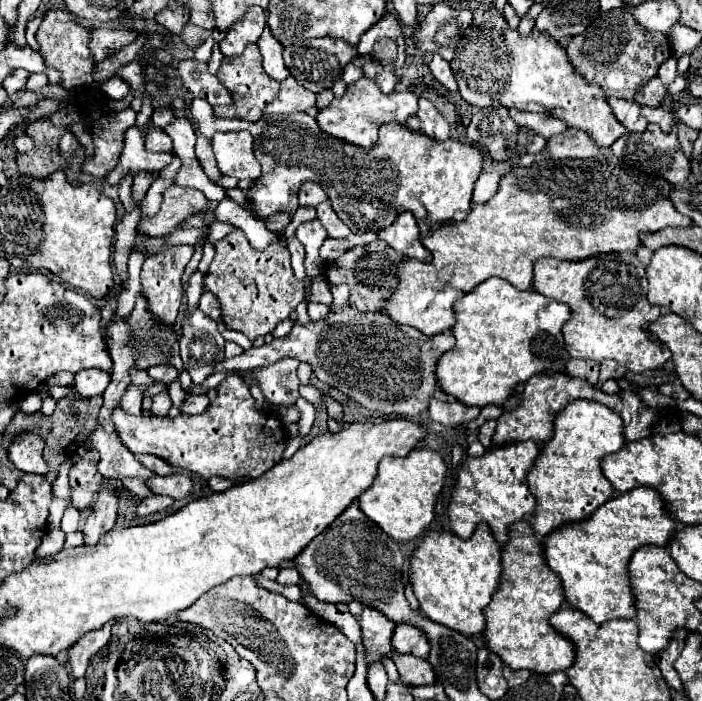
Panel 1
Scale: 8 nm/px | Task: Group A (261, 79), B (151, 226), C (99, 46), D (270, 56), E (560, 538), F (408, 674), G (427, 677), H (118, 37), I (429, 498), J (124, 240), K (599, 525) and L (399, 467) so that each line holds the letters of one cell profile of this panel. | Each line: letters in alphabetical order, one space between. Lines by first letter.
A
B
C H
D
E K
F G
I L
J

